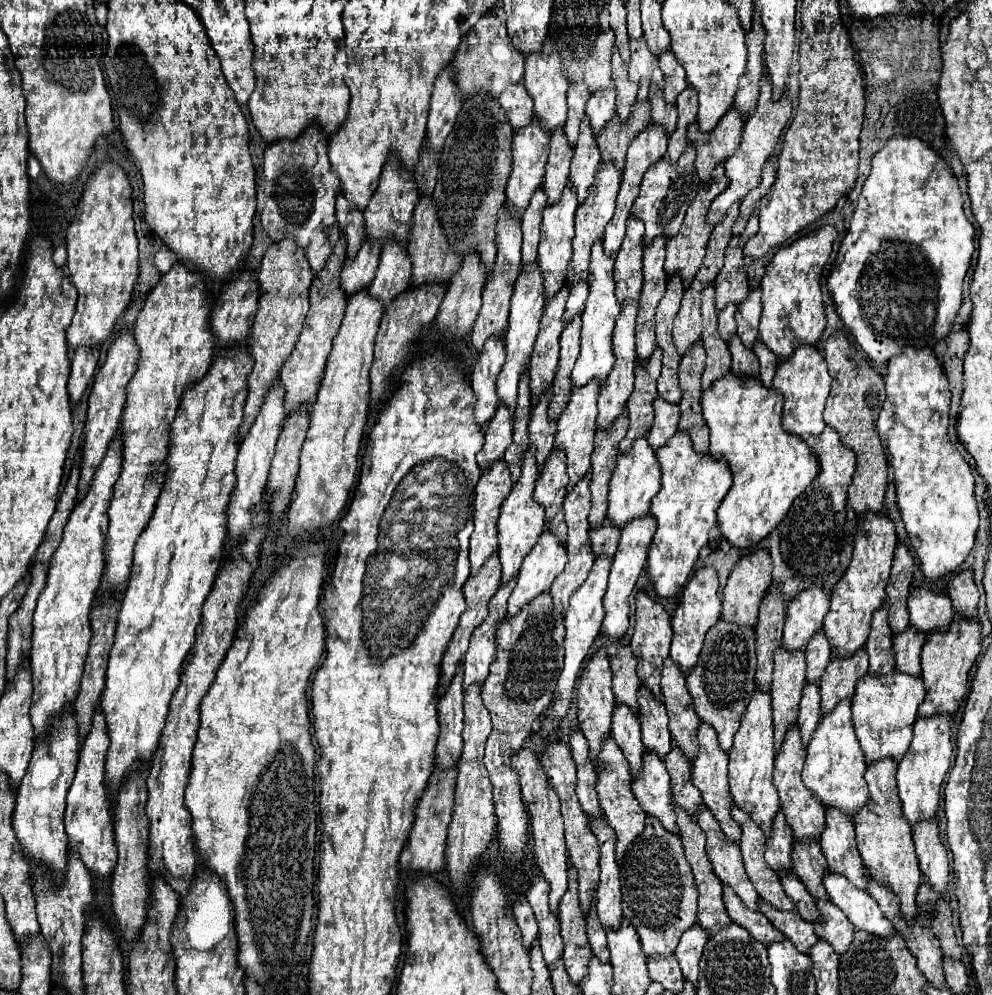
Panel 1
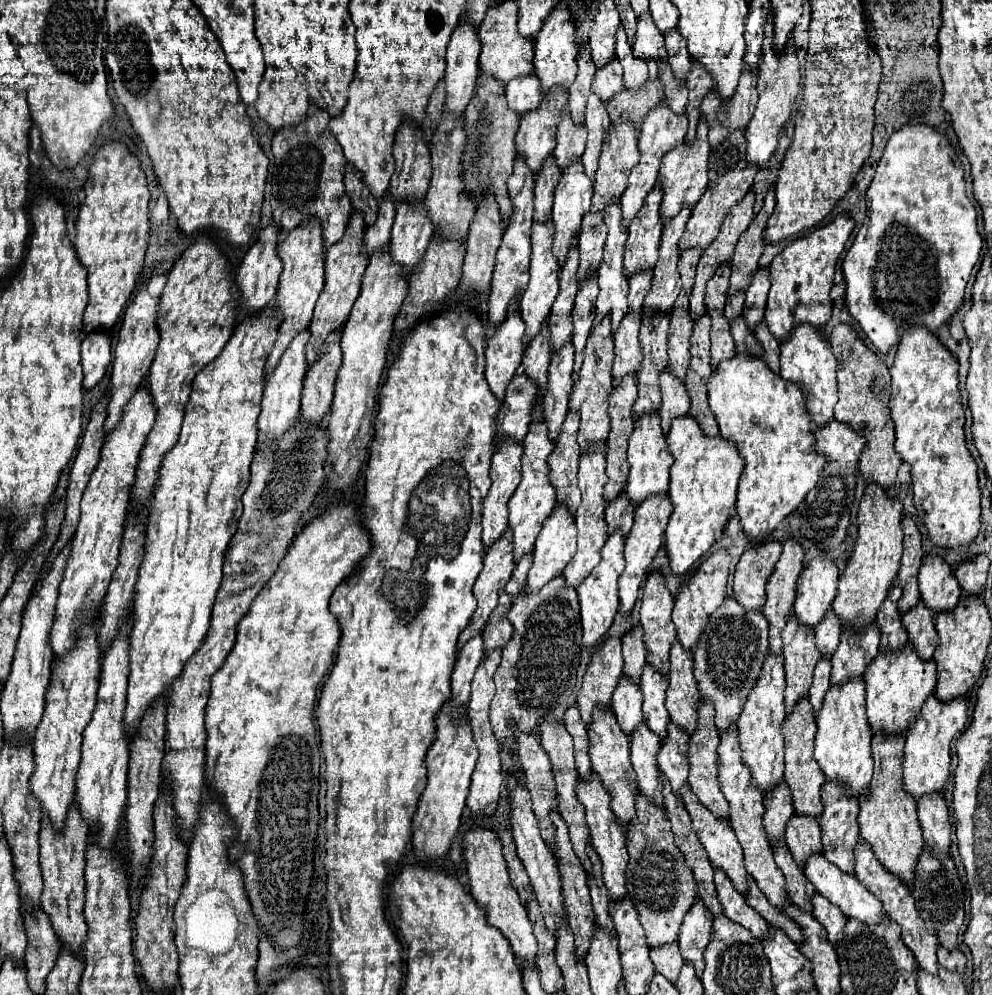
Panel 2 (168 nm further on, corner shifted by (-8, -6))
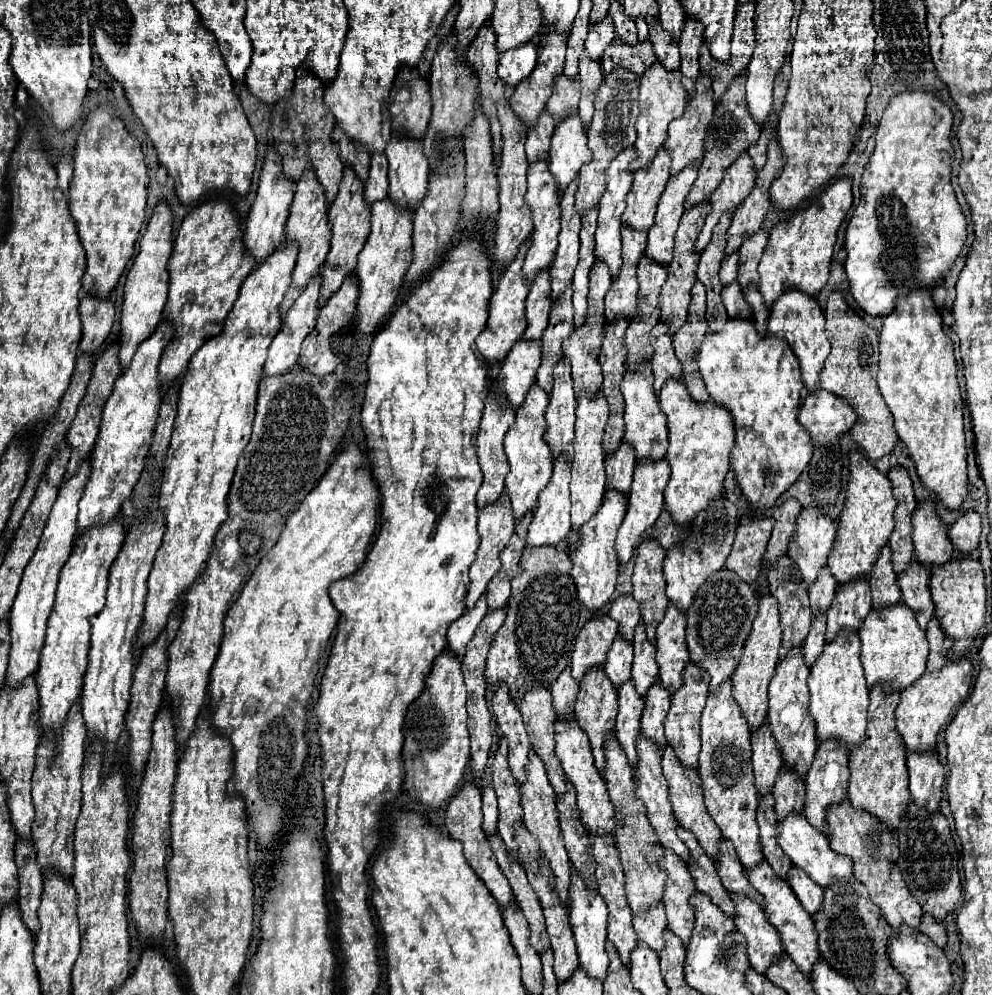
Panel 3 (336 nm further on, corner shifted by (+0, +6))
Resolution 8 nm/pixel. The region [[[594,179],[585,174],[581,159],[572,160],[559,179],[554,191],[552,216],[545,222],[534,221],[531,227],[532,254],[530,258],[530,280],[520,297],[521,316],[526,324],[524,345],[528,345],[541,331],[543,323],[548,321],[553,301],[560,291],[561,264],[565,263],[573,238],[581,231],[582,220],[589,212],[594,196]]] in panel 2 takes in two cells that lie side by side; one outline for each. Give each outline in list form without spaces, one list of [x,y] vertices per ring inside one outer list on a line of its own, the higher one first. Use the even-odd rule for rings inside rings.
[[[581,159],[572,160],[572,164],[562,170],[562,176],[554,191],[552,216],[550,216],[554,225],[553,254],[560,264],[565,263],[572,240],[577,238],[581,231],[582,220],[591,207],[594,184],[594,179],[585,174]]]
[[[552,219],[545,222],[534,221],[531,227],[532,254],[530,258],[530,280],[526,290],[520,297],[521,316],[526,324],[524,334],[524,345],[528,345],[536,334],[541,331],[543,323],[548,321],[553,301],[560,291],[560,271],[561,264],[553,254],[554,225]]]

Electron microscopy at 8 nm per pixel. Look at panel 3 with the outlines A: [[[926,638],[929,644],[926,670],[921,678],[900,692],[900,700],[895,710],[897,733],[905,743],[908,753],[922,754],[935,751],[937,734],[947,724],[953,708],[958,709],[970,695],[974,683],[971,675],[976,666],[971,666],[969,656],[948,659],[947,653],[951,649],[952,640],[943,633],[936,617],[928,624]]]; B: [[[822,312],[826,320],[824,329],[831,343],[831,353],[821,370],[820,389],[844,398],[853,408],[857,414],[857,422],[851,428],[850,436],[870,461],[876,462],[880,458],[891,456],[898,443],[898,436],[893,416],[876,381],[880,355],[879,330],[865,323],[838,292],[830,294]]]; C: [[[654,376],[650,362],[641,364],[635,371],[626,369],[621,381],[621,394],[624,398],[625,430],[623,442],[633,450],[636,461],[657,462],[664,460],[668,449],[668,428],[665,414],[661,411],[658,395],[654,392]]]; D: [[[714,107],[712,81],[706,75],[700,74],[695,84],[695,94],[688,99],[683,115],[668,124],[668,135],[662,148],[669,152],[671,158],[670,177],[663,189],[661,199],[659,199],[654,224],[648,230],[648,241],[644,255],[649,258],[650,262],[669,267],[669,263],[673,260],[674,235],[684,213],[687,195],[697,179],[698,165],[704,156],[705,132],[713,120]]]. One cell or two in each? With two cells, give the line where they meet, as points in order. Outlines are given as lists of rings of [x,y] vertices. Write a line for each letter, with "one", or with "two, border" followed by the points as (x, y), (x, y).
A: one
B: one
C: one
D: two, border (697, 165), (687, 165), (678, 173), (670, 175)

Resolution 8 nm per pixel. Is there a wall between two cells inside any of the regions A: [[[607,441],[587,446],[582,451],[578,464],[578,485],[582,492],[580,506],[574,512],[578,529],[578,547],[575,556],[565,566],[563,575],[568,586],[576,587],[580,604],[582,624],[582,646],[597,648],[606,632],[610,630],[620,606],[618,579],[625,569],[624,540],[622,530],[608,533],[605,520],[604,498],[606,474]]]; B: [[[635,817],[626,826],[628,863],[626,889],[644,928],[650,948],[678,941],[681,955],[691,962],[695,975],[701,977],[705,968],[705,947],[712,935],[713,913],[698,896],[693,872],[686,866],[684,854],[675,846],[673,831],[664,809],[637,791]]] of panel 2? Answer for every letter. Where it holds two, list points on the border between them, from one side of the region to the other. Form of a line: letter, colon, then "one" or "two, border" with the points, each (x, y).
A: two, border (609, 533), (600, 548), (600, 560), (576, 587)
B: two, border (697, 894), (680, 923), (677, 934), (678, 940)

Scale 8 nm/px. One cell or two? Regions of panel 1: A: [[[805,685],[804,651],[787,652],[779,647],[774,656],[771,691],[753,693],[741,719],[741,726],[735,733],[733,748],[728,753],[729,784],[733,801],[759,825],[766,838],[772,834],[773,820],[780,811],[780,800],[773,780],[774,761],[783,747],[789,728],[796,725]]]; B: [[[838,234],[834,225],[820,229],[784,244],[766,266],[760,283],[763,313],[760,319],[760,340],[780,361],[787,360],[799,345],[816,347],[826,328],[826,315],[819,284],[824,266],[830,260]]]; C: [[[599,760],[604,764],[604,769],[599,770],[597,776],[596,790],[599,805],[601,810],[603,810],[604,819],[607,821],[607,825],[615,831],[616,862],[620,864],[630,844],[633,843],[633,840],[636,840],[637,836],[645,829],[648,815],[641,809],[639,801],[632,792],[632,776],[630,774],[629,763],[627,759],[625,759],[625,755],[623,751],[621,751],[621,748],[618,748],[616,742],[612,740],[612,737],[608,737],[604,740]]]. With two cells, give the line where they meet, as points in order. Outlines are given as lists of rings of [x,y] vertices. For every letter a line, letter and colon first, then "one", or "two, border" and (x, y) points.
A: two, border (770, 693), (771, 719), (773, 722), (773, 752), (775, 755)
B: one
C: one

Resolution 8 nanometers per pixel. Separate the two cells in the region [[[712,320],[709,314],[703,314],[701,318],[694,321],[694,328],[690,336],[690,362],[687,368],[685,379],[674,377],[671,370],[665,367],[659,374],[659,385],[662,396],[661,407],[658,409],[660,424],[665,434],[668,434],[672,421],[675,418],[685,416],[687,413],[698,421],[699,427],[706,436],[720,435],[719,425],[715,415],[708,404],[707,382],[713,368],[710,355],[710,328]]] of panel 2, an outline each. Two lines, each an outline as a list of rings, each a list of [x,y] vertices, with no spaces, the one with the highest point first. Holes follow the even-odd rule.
[[[703,314],[694,321],[690,336],[690,362],[687,368],[685,387],[690,396],[688,413],[698,421],[706,436],[720,435],[719,425],[708,404],[707,382],[713,368],[710,355],[710,328],[712,320],[709,314]]]
[[[668,367],[659,374],[659,385],[662,396],[661,407],[658,409],[660,424],[664,433],[668,434],[673,419],[687,415],[690,396],[684,381],[674,377]]]

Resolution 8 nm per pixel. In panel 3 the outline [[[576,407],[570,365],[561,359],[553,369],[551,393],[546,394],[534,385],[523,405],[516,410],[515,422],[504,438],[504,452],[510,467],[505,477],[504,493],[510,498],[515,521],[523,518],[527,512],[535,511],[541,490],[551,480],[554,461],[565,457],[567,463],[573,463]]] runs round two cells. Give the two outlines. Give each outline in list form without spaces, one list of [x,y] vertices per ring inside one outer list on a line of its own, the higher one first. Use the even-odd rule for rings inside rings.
[[[563,359],[558,360],[553,369],[552,390],[545,412],[546,431],[543,436],[555,460],[565,457],[567,463],[573,463],[576,407],[570,365]]]
[[[534,385],[525,397],[523,405],[516,410],[515,422],[504,438],[504,452],[510,467],[510,472],[505,477],[504,493],[510,498],[515,521],[523,518],[527,512],[535,511],[541,490],[551,480],[555,459],[552,457],[549,445],[543,439],[549,396],[550,394]]]

